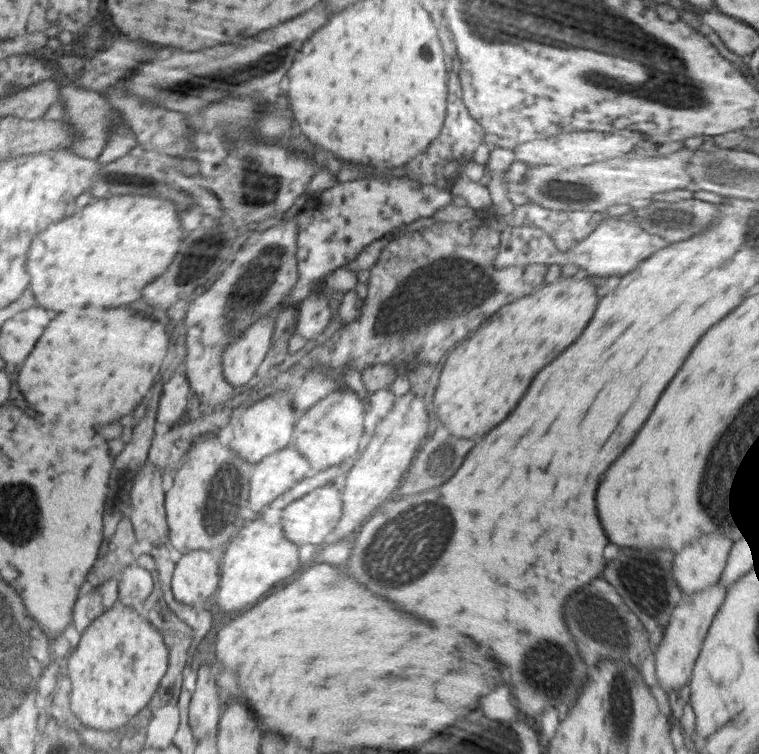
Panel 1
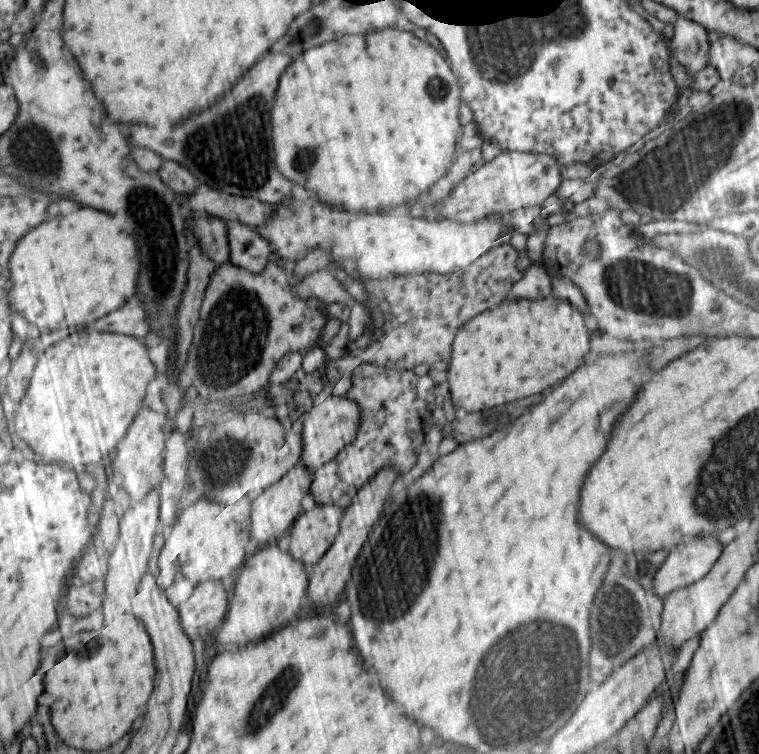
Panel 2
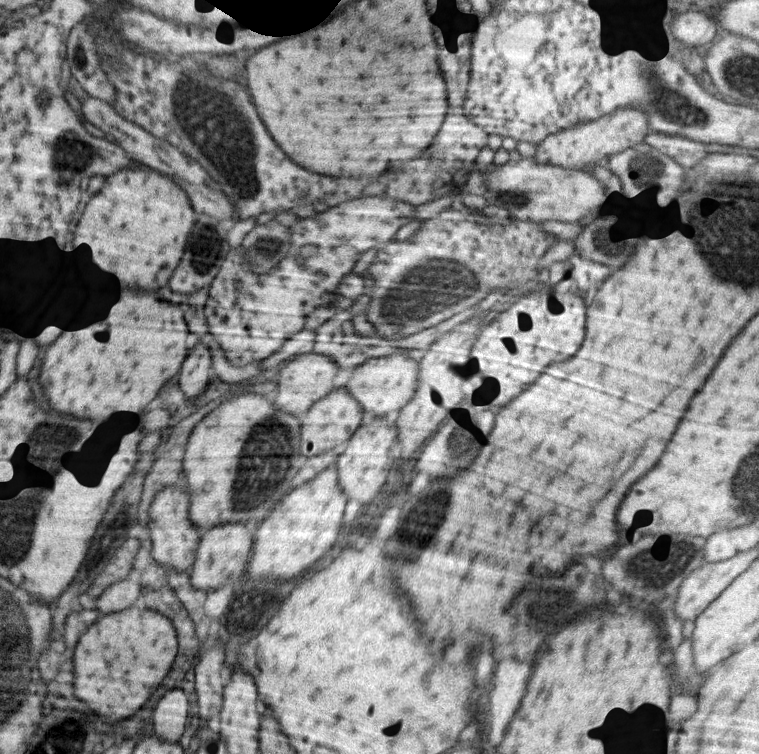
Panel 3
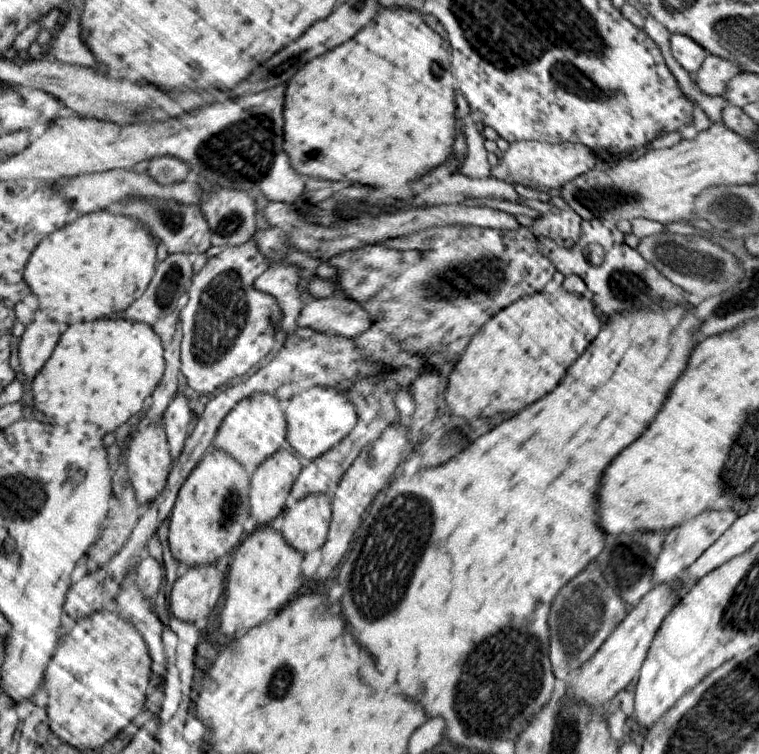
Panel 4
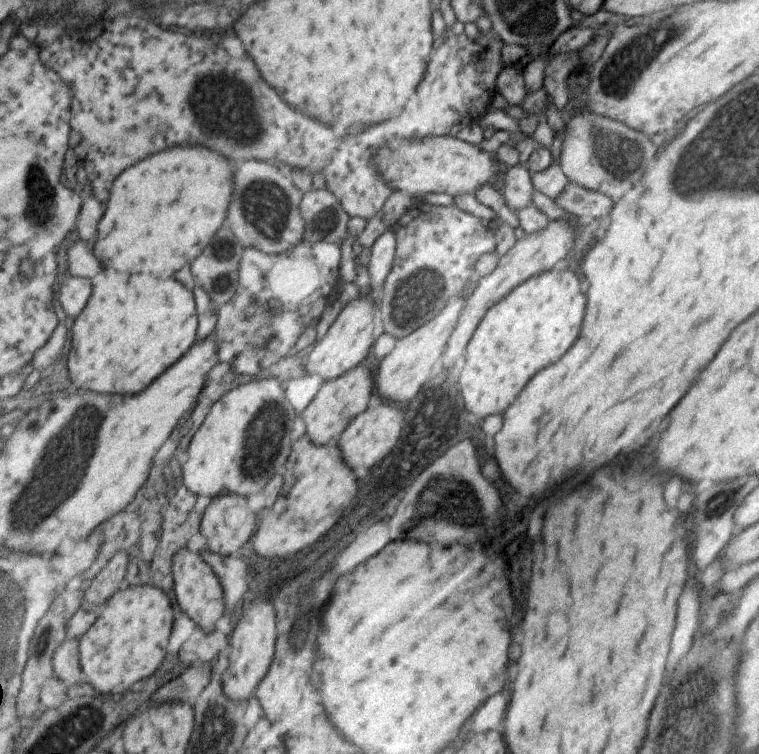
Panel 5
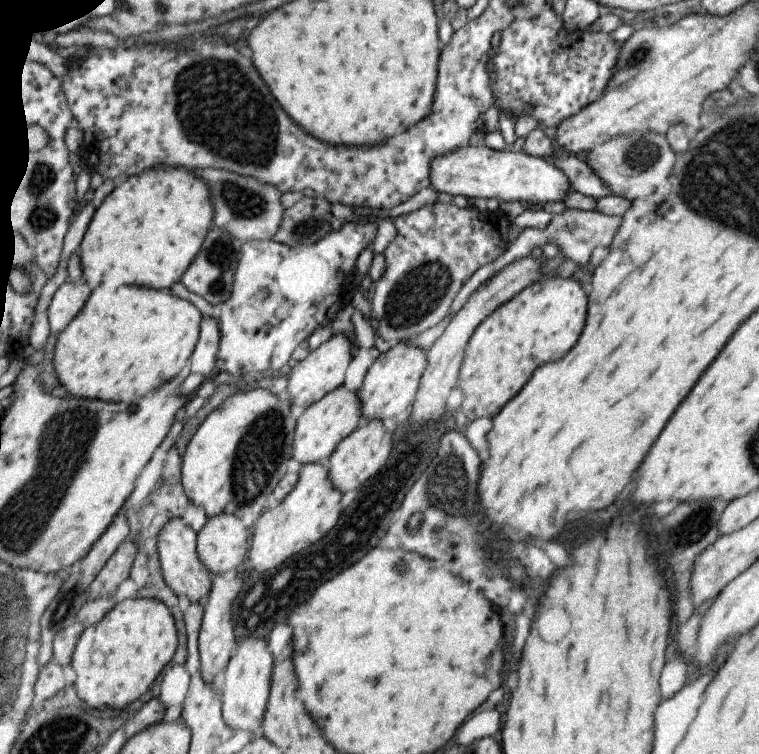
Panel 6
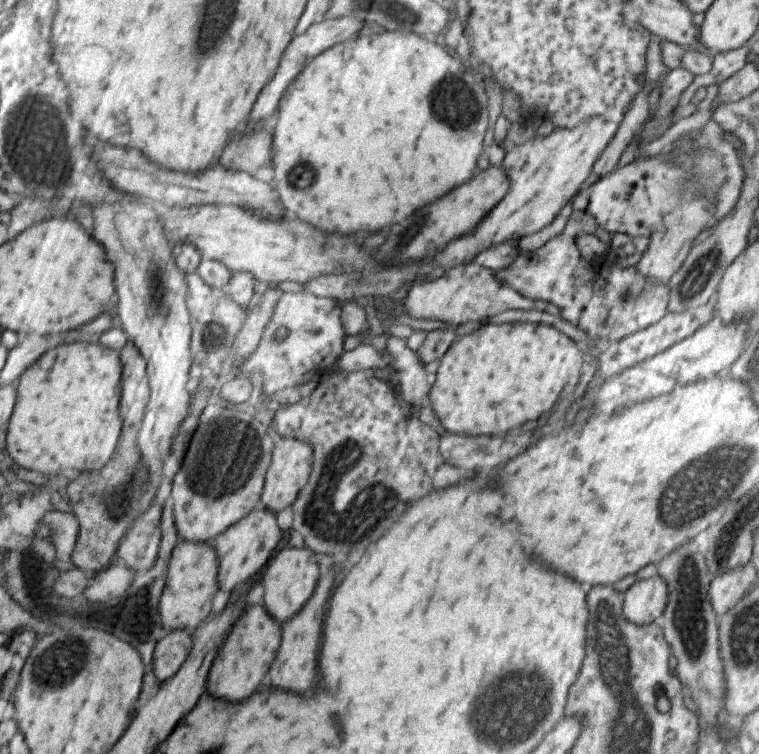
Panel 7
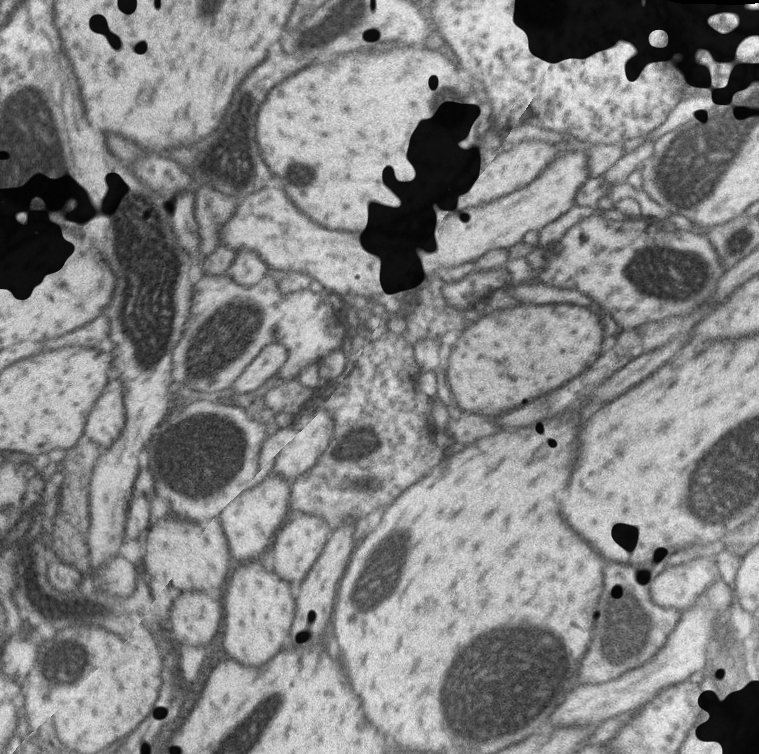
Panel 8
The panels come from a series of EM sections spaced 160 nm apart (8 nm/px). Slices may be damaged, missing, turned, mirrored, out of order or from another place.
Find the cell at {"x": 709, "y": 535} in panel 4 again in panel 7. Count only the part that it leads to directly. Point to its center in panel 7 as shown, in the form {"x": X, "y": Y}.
{"x": 643, "y": 603}

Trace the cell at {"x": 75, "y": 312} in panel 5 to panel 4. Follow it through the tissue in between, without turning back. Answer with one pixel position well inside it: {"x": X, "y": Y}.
{"x": 42, "y": 336}

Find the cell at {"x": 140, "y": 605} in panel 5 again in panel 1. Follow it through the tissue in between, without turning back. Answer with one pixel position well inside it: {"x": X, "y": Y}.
{"x": 120, "y": 664}

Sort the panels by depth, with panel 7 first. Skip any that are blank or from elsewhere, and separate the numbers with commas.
7, 8, 2, 4, 1, 3, 6, 5

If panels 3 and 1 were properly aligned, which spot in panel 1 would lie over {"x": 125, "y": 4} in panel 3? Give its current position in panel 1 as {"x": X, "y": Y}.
{"x": 135, "y": 28}

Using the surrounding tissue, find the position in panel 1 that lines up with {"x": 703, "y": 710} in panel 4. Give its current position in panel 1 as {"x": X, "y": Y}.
{"x": 758, "y": 745}

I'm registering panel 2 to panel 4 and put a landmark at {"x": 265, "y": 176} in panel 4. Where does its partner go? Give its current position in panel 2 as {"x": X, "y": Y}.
{"x": 268, "y": 174}

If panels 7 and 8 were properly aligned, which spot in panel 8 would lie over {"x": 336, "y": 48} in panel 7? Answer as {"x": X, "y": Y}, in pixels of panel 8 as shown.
{"x": 314, "y": 71}

